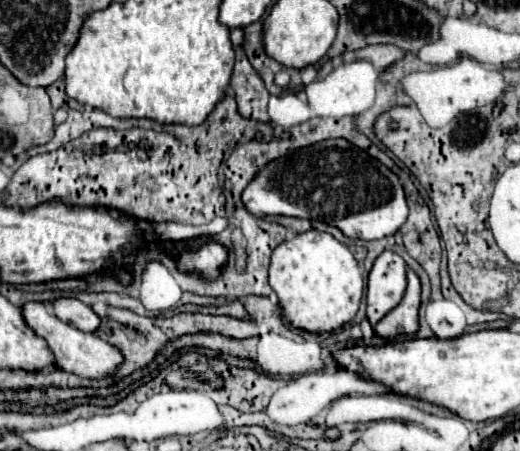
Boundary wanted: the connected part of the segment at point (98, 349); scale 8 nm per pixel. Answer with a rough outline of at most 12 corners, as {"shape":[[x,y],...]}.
{"shape":[[46,303],[22,317],[42,337],[56,367],[100,379],[122,363],[94,333],[58,321]]}

